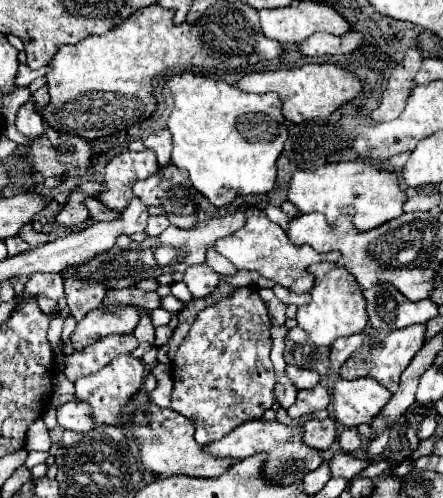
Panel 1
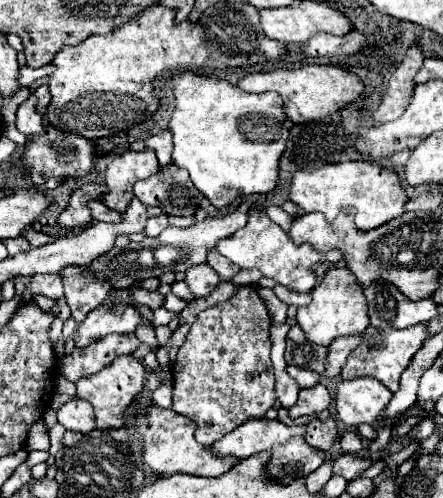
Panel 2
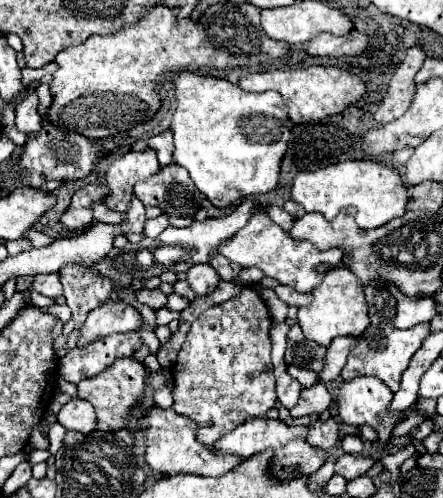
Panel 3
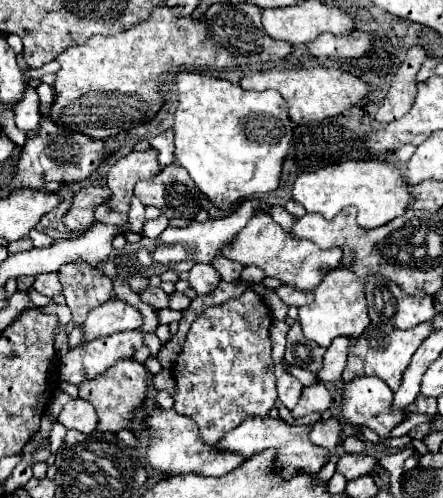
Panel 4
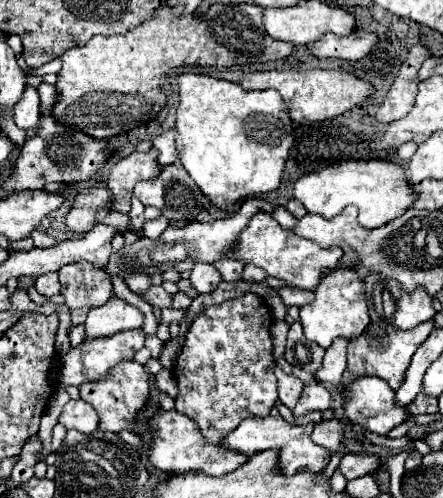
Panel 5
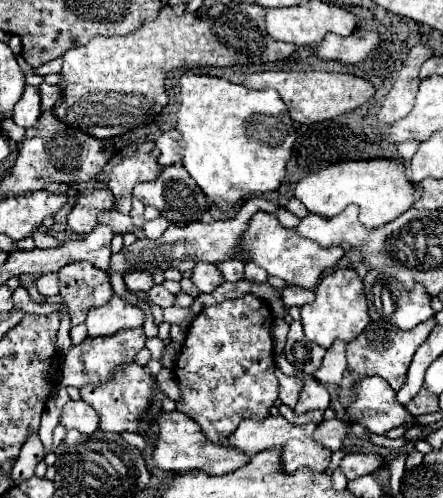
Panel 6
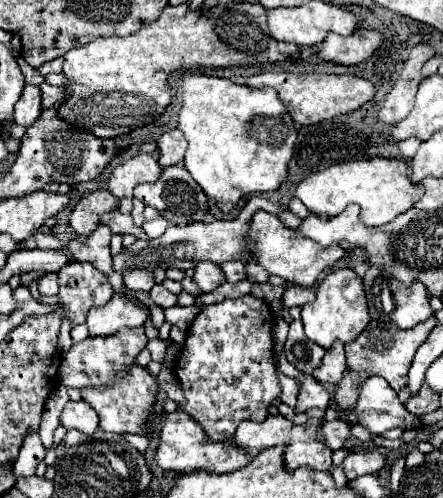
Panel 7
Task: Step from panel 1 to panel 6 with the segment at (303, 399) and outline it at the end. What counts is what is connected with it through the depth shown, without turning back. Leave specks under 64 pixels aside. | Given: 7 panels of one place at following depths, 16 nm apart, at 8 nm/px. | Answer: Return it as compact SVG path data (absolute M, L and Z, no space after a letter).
M308 380L308 382L304 382L300 400L294 408L294 414L300 416L300 414L306 414L310 410L326 410L328 406L330 406L328 390L318 380Z

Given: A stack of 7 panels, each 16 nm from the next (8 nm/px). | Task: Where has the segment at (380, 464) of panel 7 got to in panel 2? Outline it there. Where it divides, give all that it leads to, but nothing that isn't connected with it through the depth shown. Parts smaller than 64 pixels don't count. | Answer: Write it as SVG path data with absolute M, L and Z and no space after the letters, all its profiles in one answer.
M338 454L332 460L332 474L334 476L342 476L346 480L354 480L370 464L372 464L370 458L360 458L360 456L354 456L354 454Z

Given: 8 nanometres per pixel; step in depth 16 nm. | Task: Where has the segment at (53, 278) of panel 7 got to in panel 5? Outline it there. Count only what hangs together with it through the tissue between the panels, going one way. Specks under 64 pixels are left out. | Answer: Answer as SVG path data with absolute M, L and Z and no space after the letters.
M42 274L36 278L34 282L36 290L48 298L58 296L60 294L60 282L58 282L58 274Z

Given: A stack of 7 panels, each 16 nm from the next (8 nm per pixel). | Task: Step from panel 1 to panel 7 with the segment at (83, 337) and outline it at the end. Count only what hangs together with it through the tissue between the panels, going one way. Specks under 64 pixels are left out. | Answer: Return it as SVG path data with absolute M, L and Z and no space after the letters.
M118 294L100 308L90 308L86 326L90 336L108 336L120 328L136 328L146 322L146 310Z

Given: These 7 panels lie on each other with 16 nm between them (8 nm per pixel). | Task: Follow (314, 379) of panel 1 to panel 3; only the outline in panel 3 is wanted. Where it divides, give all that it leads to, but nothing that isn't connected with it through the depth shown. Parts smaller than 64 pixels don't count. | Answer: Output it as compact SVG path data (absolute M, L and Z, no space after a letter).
M288 366L288 372L304 386L304 388L310 388L310 386L314 386L320 378L318 378L318 374L316 372L308 372L308 370L300 370L300 368L294 368L294 366Z

